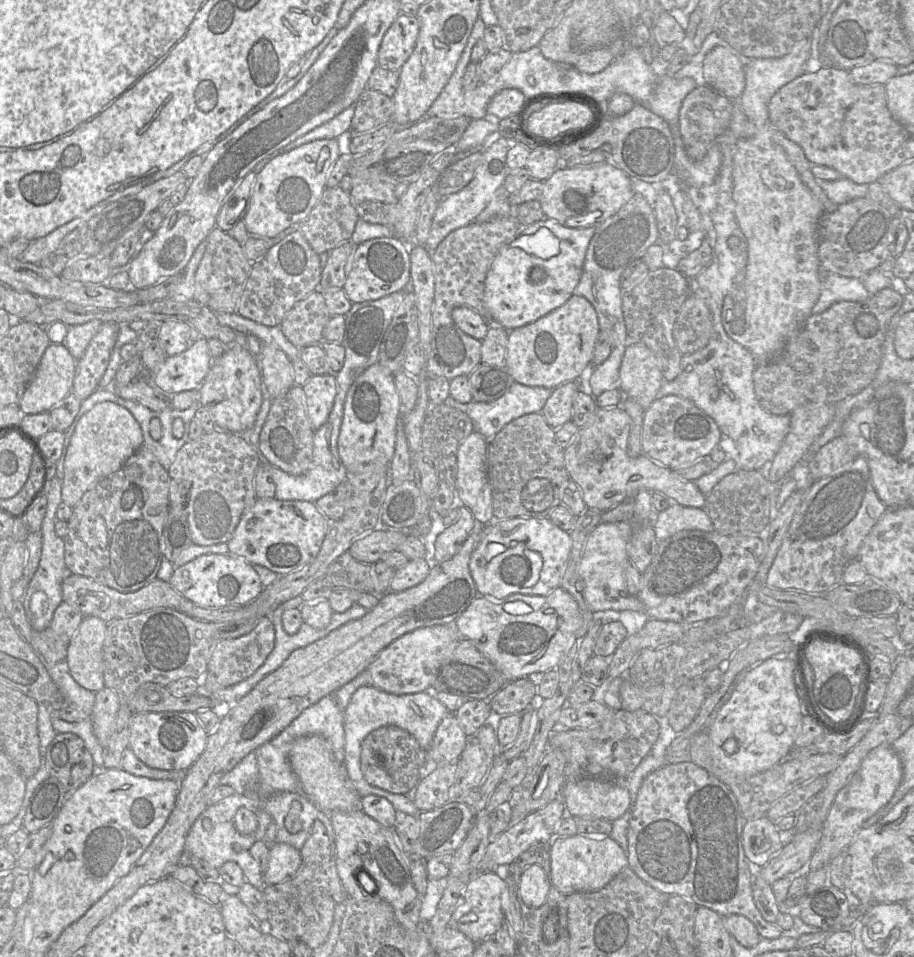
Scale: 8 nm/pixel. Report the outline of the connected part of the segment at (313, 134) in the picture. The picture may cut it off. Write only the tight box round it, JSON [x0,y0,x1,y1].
[254,106,354,173]

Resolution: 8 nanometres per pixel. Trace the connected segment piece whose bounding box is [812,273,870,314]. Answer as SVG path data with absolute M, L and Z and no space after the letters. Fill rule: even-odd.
M830 273L822 280L821 293L812 308L812 314L822 313L836 302L861 302L869 296L870 294L861 279Z

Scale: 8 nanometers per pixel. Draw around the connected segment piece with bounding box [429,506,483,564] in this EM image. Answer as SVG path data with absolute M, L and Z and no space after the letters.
M463 506L460 510L461 516L458 520L437 535L434 543L435 553L432 560L429 560L433 564L451 559L475 530L483 528L483 524L476 521L470 509Z

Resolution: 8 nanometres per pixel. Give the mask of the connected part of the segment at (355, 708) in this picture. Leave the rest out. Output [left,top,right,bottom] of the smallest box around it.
[343,685,452,815]

